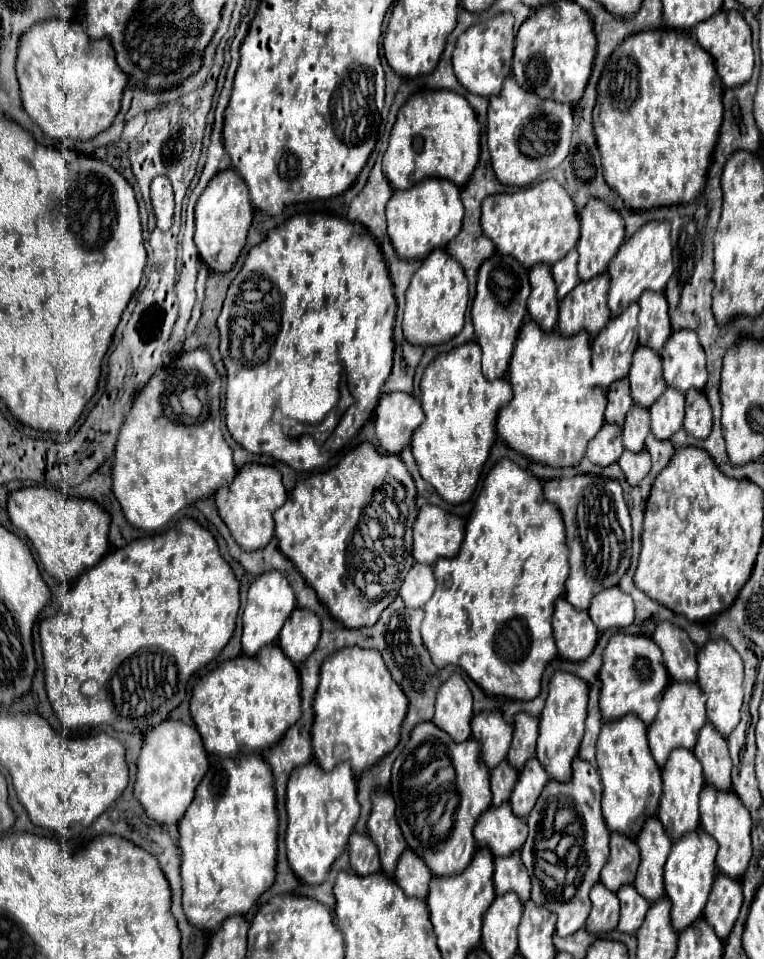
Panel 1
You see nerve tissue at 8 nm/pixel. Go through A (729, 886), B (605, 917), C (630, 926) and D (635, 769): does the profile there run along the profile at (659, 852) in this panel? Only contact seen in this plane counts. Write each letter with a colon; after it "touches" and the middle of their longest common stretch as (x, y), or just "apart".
A: apart
B: apart
C: touches (641, 894)
D: touches (644, 823)

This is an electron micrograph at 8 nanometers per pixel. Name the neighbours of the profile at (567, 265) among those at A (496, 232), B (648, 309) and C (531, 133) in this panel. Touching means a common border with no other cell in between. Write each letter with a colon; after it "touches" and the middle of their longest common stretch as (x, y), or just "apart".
A: touches (563, 256)
B: apart
C: apart

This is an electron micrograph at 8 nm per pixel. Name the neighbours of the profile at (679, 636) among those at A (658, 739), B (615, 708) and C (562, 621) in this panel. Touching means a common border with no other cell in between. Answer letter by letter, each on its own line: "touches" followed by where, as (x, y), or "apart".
A: touches (684, 681)
B: touches (662, 657)
C: apart

